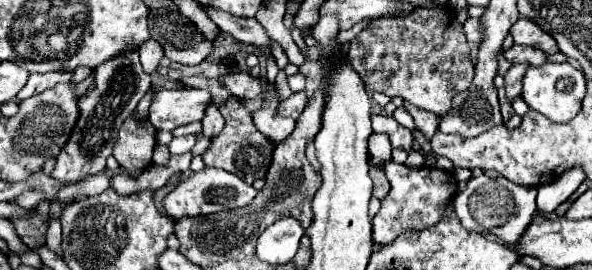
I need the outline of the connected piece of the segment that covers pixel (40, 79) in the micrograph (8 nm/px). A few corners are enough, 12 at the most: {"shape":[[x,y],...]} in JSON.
{"shape":[[73,72],[31,74],[17,94],[25,100],[59,82],[71,82]]}

